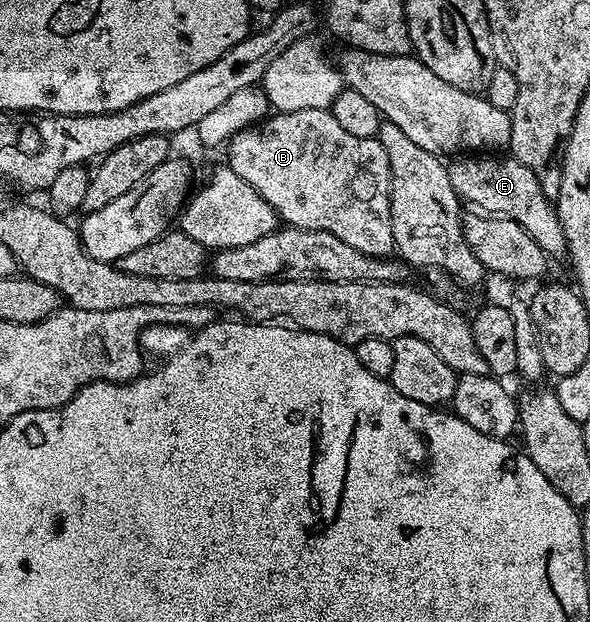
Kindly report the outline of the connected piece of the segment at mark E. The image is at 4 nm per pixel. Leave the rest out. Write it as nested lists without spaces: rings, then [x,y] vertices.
[[[463,156],[448,165],[450,181],[453,190],[458,194],[462,201],[475,204],[480,211],[493,216],[502,216],[517,222],[533,237],[538,245],[541,246],[548,257],[561,258],[567,256],[567,239],[565,238],[564,228],[559,220],[558,212],[555,211],[554,203],[550,197],[544,194],[544,190],[540,185],[539,176],[535,172],[529,170],[521,161],[515,157],[505,156],[505,158],[490,158],[487,156]]]

